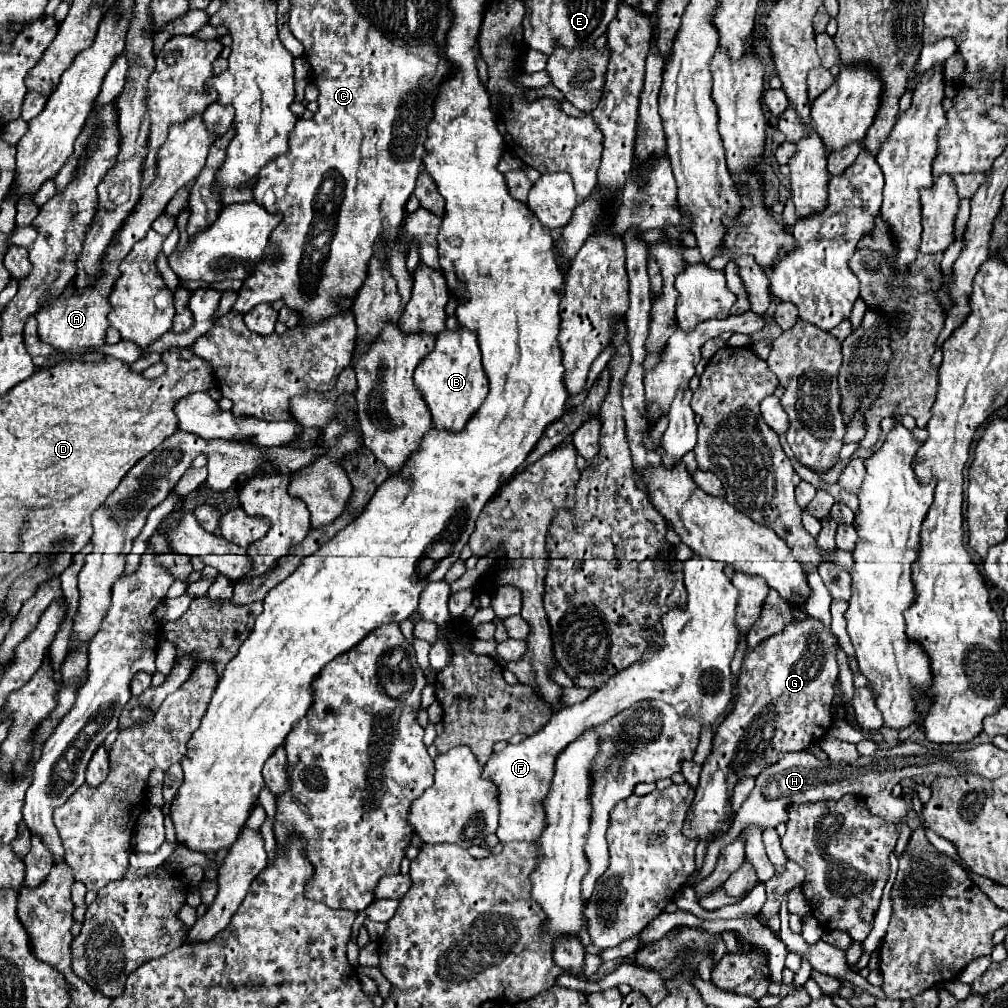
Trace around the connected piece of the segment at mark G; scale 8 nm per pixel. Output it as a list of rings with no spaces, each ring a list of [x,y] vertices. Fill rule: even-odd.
[[[816,619],[796,621],[782,633],[744,651],[734,711],[716,729],[712,755],[702,765],[700,783],[682,833],[694,839],[722,835],[732,821],[730,795],[742,777],[756,777],[784,753],[818,743],[832,725],[832,683],[838,677],[836,639]]]

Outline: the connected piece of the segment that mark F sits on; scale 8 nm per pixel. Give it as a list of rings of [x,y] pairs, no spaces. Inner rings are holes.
[[[694,555],[688,561],[684,561],[684,585],[688,589],[688,601],[684,609],[670,609],[662,615],[662,633],[654,631],[654,637],[650,637],[650,649],[642,655],[642,661],[636,661],[628,669],[616,673],[606,681],[606,685],[598,691],[594,691],[586,701],[564,707],[562,711],[554,713],[544,729],[538,733],[526,737],[518,745],[508,745],[500,753],[492,753],[488,759],[482,777],[490,779],[494,785],[498,785],[500,791],[500,825],[498,825],[498,839],[502,845],[512,841],[534,841],[540,831],[544,829],[544,813],[542,813],[542,799],[546,797],[554,773],[554,759],[556,755],[574,739],[578,739],[580,733],[590,729],[592,725],[602,725],[616,713],[632,707],[638,701],[644,699],[660,699],[676,709],[684,709],[684,715],[698,721],[702,727],[712,727],[718,717],[722,717],[728,709],[728,703],[734,699],[734,683],[732,683],[732,671],[730,661],[734,659],[734,653],[738,649],[738,629],[734,625],[736,619],[736,607],[738,607],[738,589],[734,589],[732,581],[724,573],[724,565],[712,559],[704,559],[700,555]]]

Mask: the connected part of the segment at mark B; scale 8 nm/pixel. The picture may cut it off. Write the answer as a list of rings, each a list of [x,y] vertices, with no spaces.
[[[466,327],[460,331],[444,331],[442,337],[436,339],[436,347],[430,355],[426,355],[414,371],[414,383],[426,401],[432,421],[436,429],[462,431],[470,417],[480,409],[488,395],[488,379],[484,375],[480,363],[480,347],[478,335]]]

